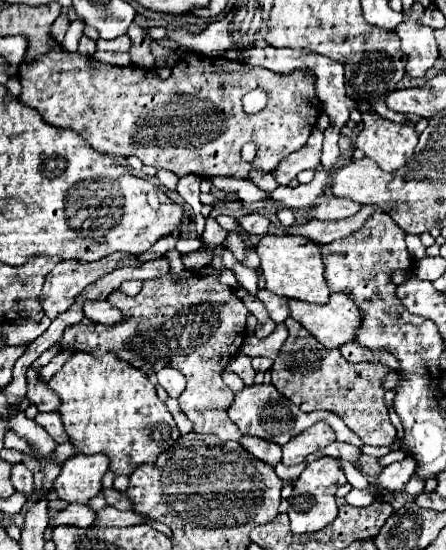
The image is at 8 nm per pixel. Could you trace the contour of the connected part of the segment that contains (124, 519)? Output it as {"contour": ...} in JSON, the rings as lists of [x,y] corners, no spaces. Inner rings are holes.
{"contour":[[[106,506],[98,512],[98,522],[94,522],[94,526],[118,526],[118,528],[122,528],[122,526],[134,526],[134,524],[144,524],[144,522],[146,522],[146,518],[142,518],[142,516],[138,518],[138,514],[132,510],[120,512],[116,508]]]}

